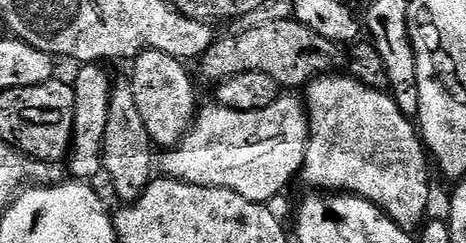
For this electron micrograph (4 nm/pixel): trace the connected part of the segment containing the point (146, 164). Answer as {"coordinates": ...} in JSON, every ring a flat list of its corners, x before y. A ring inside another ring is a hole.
{"coordinates":[[118,82,111,88,109,97,109,115,106,117,104,143,101,145,103,155,103,174,112,178,112,191,124,205,131,205,142,197,154,178,154,144,150,133,146,133,146,121,138,110,131,82]]}

